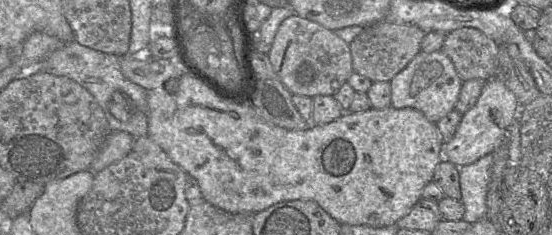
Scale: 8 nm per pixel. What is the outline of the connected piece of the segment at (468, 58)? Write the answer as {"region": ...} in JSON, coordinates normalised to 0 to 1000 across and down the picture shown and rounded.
{"region":[[[862,119],[813,136],[797,213],[815,247],[837,345],[886,340],[899,315],[902,196]]]}

